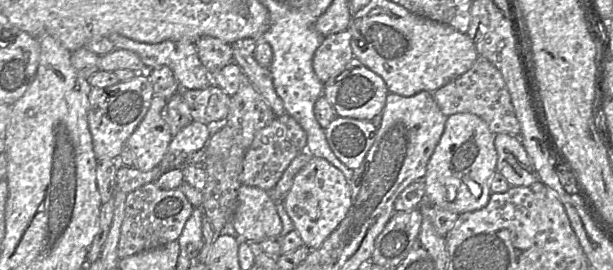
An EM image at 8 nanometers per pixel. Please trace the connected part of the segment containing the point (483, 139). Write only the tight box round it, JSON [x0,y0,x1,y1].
[425,114,498,215]

